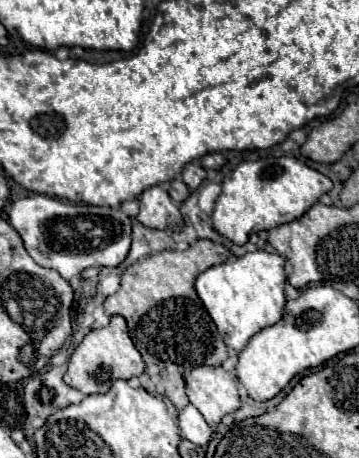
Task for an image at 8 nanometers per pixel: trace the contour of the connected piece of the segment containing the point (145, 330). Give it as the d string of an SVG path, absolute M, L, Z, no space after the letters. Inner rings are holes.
M198 240L196 244L192 244L186 250L164 250L158 252L156 256L148 256L144 260L134 262L124 274L122 274L122 286L116 294L108 296L104 302L104 312L108 316L120 314L126 318L128 328L130 328L130 338L134 342L134 346L138 348L138 352L142 354L144 362L146 362L146 370L140 376L140 384L144 390L148 392L156 392L166 396L178 410L182 410L188 404L188 396L184 392L184 372L192 370L196 366L202 364L210 364L210 366L220 366L226 358L226 344L222 340L222 336L218 334L212 318L208 316L202 300L198 298L196 290L194 290L194 280L200 272L208 270L210 266L222 264L230 258L230 250L222 244L216 244L212 240Z

